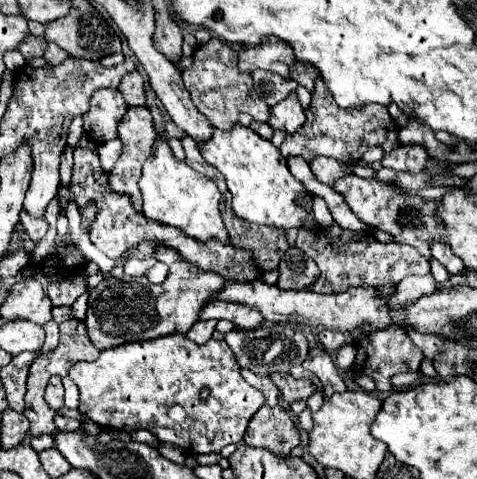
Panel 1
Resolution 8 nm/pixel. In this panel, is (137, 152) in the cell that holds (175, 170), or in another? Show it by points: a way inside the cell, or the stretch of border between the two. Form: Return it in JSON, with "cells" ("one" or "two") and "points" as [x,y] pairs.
{"cells":"two","points":[[143,214],[142,194],[138,183],[143,164],[152,154],[157,140],[161,138]]}

